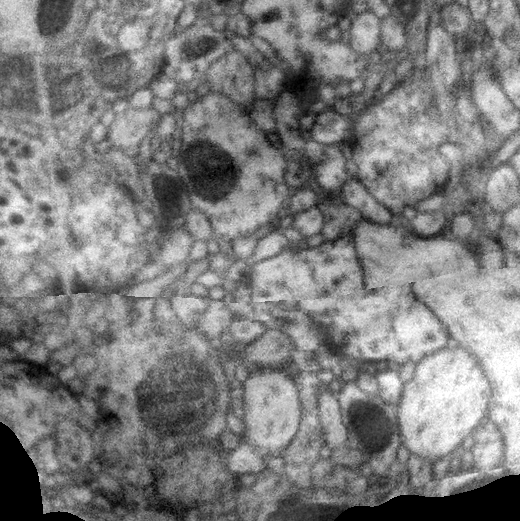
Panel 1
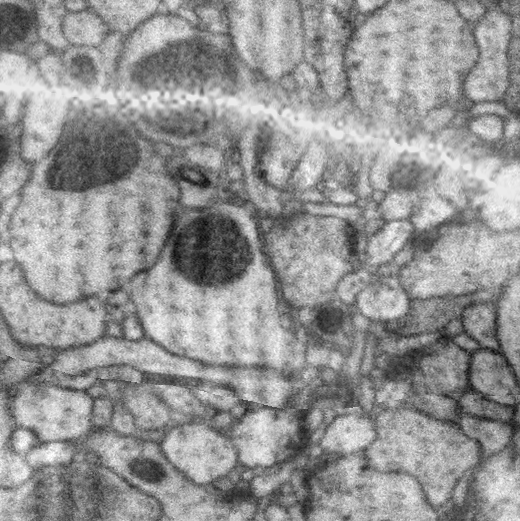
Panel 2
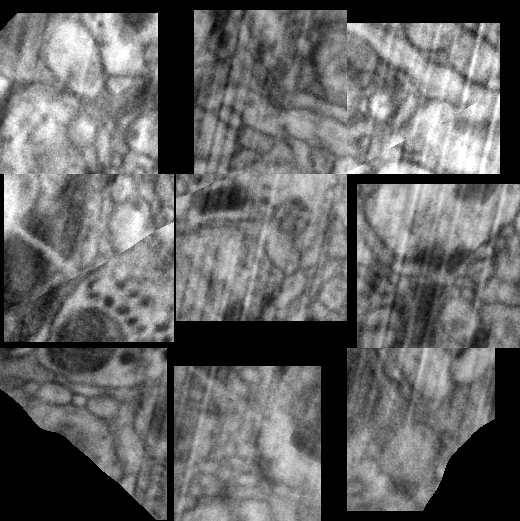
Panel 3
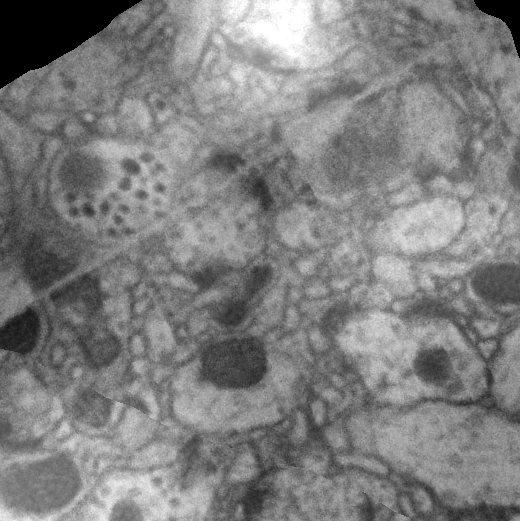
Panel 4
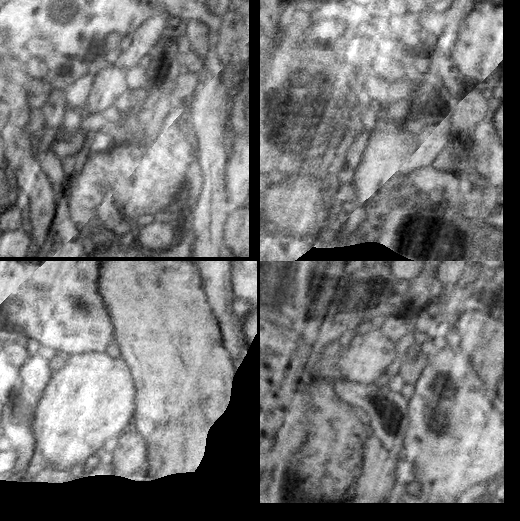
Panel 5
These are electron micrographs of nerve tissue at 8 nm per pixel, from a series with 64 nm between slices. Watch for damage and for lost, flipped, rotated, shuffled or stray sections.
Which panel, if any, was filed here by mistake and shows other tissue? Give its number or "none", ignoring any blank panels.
2

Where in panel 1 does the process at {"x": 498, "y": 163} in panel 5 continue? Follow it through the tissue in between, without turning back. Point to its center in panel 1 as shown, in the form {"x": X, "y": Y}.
{"x": 335, "y": 432}

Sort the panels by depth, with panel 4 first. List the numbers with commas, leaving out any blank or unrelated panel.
4, 1, 5, 3

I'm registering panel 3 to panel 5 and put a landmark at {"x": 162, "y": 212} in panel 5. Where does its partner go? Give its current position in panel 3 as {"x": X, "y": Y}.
{"x": 366, "y": 87}

